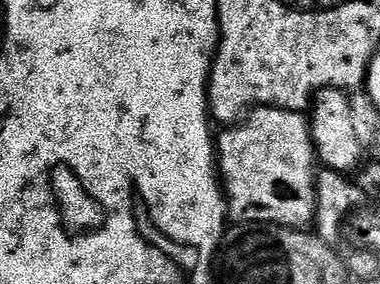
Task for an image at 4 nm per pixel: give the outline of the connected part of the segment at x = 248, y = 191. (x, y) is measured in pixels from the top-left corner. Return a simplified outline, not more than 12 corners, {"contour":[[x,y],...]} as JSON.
{"contour":[[258,105],[215,139],[228,210],[308,228],[315,152],[300,111]]}

